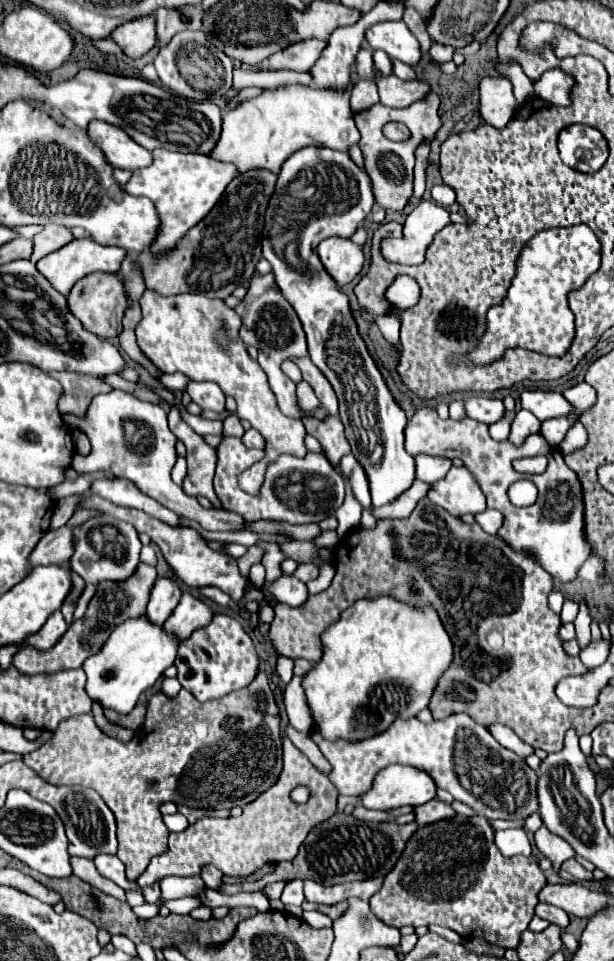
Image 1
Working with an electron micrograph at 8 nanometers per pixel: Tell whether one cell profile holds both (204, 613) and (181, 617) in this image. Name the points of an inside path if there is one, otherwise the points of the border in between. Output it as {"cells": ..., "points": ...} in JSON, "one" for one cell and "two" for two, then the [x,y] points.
{"cells":"one","points":[[191,613]]}

